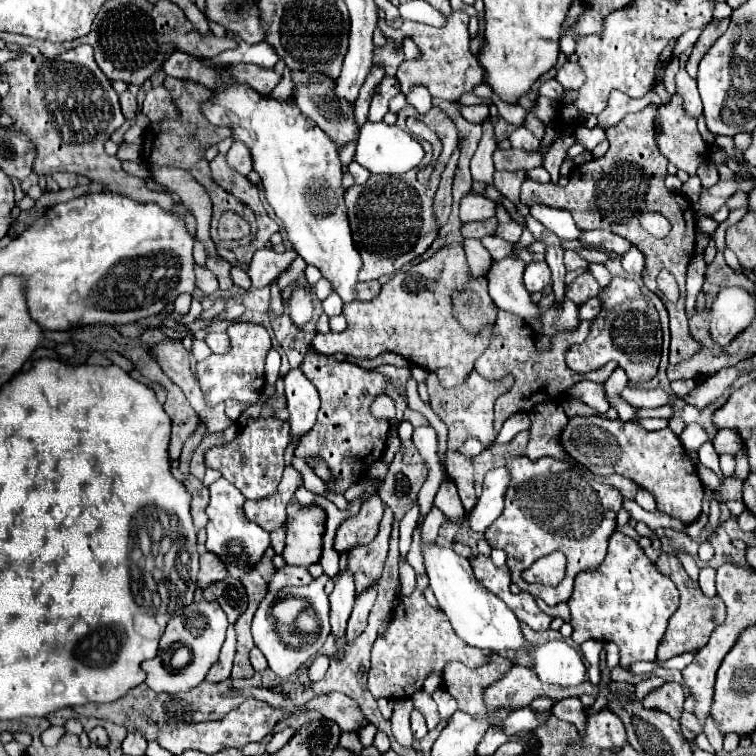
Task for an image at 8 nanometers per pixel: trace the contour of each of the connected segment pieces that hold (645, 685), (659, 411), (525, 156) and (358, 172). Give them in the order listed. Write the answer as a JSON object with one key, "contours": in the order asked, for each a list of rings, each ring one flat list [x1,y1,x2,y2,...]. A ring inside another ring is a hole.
{"contours":[[[651,678,651,680,639,682,639,684,635,686,635,702,641,702,647,692,651,692,651,690,657,688,657,686,661,686,663,682,665,682,665,680,661,680,661,678]],[[664,405,658,408,639,408,637,410,637,420,643,418,665,418,670,420,673,416,673,410,670,405]],[[495,150,493,154,495,170,523,170,523,168,537,168,543,164,543,156,539,152,525,152,525,150]],[[351,162,347,168,349,168,349,172,353,174,355,184,363,185,367,182,370,176,369,170,365,170,363,166,359,166,357,162]]]}

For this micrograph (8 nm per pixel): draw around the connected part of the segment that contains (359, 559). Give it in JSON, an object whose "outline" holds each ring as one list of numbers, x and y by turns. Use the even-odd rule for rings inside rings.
{"outline":[[385,508,385,514,379,524,379,532,377,532,375,540,367,546,353,548,347,556,347,568,353,574,357,594,367,590,367,586,373,586,381,576,383,564,387,558,387,548,389,548,391,522,393,522,393,512,389,508]]}

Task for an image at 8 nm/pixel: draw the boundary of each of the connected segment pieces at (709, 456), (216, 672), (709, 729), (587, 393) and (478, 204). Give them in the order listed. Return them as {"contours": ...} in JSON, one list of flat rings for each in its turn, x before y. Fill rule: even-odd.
{"contours":[[[703,444,701,450,699,450,699,462,707,468,711,468,715,474,719,474,719,478,723,480,723,474,721,474,721,468,719,468,719,454,715,452,713,444]],[[229,626,227,638,225,638,221,654,219,654,219,660,211,666,211,670,207,672,205,680,207,682,223,682,227,676,231,676,233,656,235,656,235,630,233,630,233,626]],[[711,716,707,717,704,733,715,753,720,752,723,749,724,736,721,734,719,726,713,722,713,718,711,718]],[[585,380,585,382,575,384,567,396,583,400,587,406,595,408,599,414,603,414,609,408,609,400,607,400,607,394,603,390,603,384,595,384,595,382]],[[465,194,461,200,461,212,459,218,461,222,473,222,473,220,487,220,495,216,497,204,479,196,479,194]]]}

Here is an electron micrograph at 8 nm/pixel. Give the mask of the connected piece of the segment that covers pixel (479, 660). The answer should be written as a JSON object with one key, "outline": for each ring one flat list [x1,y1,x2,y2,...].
{"outline":[[417,576,415,592,409,598,399,596,387,634,377,638,371,650,371,668,367,686,376,699,397,699,399,697,396,697,396,694,400,694,398,690,408,690,406,696,411,698,416,691,423,690,427,676,431,676,433,672,443,674,443,666,453,660,463,662,469,668,479,668,489,662,491,652,467,646,459,636,455,636,455,630,447,622,447,616,425,602,421,592,425,586,427,576]]}

